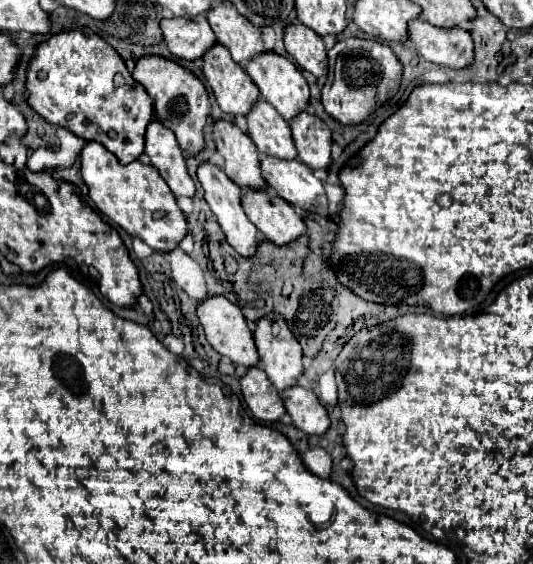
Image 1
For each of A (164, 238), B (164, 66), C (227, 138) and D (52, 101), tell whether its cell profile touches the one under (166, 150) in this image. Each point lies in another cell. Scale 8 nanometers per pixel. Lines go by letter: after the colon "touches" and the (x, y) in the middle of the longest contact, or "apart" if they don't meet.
A: touches (164, 180)
B: touches (174, 134)
C: apart
D: touches (145, 134)

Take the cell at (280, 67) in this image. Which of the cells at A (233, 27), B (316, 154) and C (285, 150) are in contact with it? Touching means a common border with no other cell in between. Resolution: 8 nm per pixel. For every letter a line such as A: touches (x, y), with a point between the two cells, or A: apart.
A: touches (255, 58)
B: touches (297, 115)
C: touches (275, 109)

